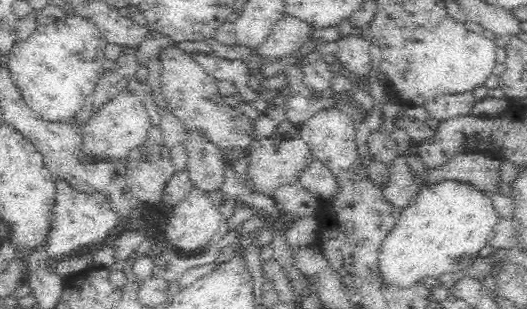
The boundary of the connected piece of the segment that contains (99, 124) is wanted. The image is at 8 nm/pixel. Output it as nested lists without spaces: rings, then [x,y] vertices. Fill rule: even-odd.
[[[127,86],[112,95],[83,125],[84,151],[102,159],[125,162],[131,150],[146,143],[154,135],[155,128],[146,104]]]

